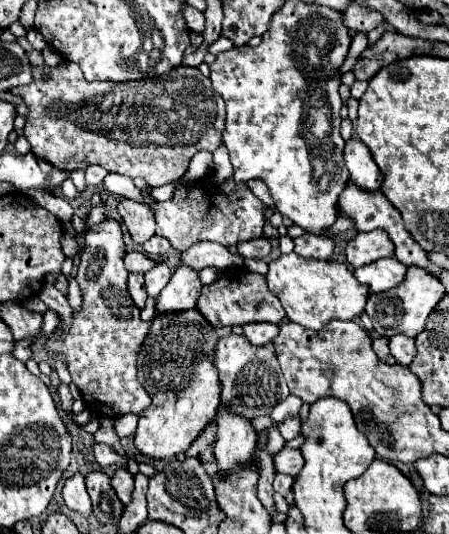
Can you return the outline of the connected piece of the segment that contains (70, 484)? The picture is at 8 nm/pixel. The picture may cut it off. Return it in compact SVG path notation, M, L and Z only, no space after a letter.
M81 473L71 475L69 479L65 479L63 485L63 501L69 509L81 513L81 515L89 515L91 513L91 499L87 495L85 489L85 477Z

